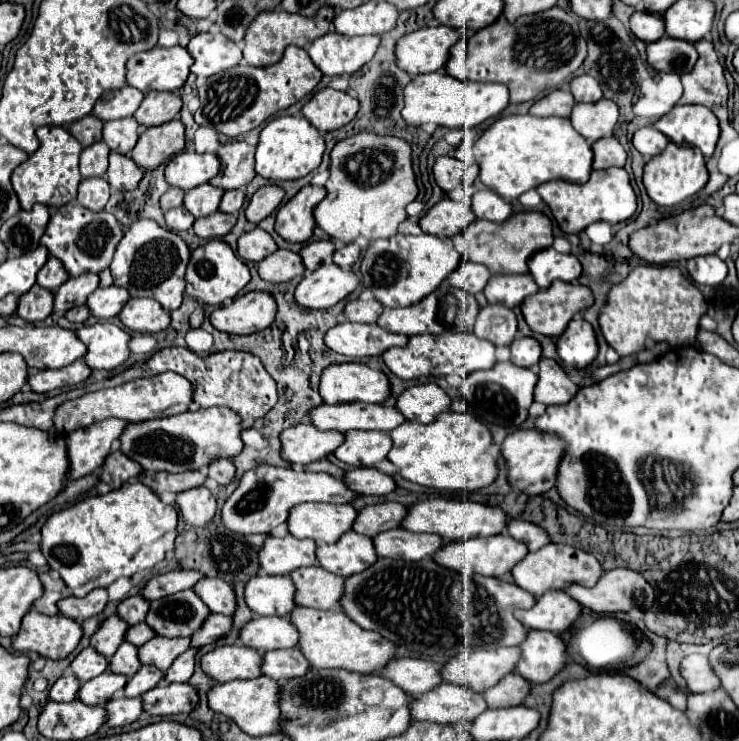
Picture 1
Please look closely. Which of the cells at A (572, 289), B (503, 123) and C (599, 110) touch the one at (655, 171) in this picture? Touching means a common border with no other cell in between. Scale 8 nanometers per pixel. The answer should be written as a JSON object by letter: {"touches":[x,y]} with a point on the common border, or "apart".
{"A":"apart","B":"apart","C":"apart"}

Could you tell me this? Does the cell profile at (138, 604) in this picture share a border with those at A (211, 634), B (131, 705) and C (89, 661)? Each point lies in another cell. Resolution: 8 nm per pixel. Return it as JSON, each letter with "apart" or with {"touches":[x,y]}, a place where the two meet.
{"A":"apart","B":"apart","C":"apart"}

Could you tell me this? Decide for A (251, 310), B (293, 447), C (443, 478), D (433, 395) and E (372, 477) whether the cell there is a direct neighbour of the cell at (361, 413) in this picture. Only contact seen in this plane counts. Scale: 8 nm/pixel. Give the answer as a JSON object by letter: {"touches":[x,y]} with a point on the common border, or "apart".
{"A":"apart","B":{"touches":[325,430]},"C":{"touches":[398,425]},"D":{"touches":[401,412]},"E":"apart"}

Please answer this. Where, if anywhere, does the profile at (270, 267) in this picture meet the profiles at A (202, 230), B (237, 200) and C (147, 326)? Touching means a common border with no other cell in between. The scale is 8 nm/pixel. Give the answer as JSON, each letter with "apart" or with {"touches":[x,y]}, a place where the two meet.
{"A":"apart","B":"apart","C":"apart"}

